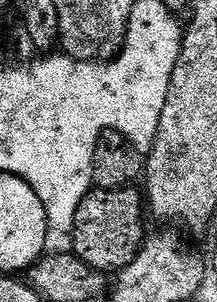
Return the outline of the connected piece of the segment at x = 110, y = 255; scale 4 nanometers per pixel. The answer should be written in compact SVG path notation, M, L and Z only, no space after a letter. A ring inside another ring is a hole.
M132 187L119 188L117 194L101 193L89 197L75 214L75 226L71 233L73 239L72 255L96 272L116 274L125 268L141 250L147 239L145 220L147 212L143 207L140 191L133 192Z

